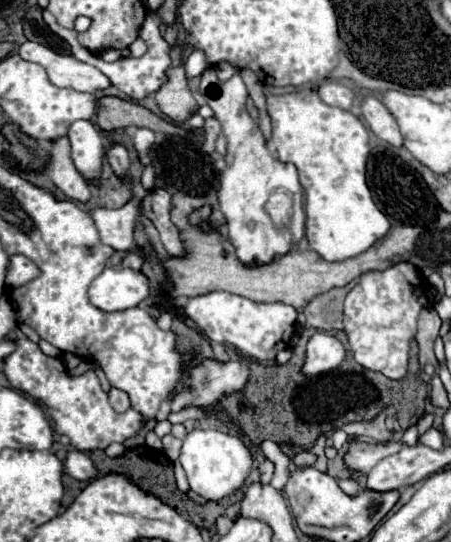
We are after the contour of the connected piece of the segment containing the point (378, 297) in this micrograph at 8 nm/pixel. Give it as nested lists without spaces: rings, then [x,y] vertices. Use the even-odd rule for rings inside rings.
[[[397,263],[385,271],[369,271],[345,299],[345,333],[351,347],[351,357],[389,379],[401,379],[407,371],[409,341],[417,331],[419,293],[425,291],[425,279],[411,263]]]

